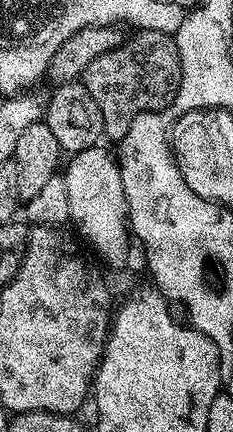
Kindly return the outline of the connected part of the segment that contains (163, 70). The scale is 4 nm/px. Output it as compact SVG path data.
M140 29L132 34L113 51L93 59L81 78L89 95L93 95L93 103L101 107L106 140L115 143L122 143L142 113L159 113L169 108L181 93L183 64L174 36L156 29Z

